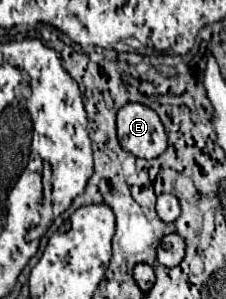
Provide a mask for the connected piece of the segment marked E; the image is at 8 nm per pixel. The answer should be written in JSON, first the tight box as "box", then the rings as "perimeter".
{"box":[118,103,168,159],"perimeter":[[[128,103],[118,111],[120,145],[140,159],[156,159],[168,147],[160,117],[146,105]]]}

